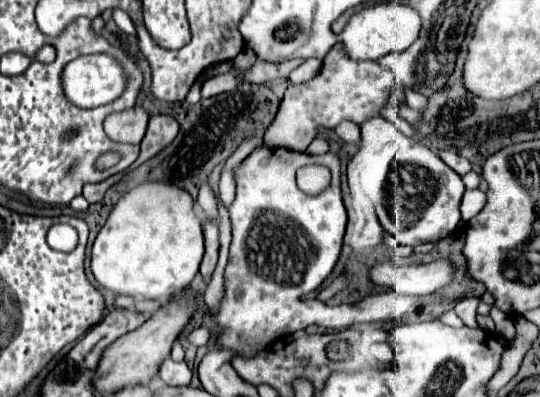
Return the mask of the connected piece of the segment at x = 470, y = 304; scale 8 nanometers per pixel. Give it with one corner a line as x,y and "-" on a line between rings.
468,297
468,299
462,299
462,301
454,307
456,315
458,315
458,317
464,321
464,325
470,327
470,329
480,329
480,327
478,327
478,321
476,321
476,307
478,307
478,303
480,303
480,299

